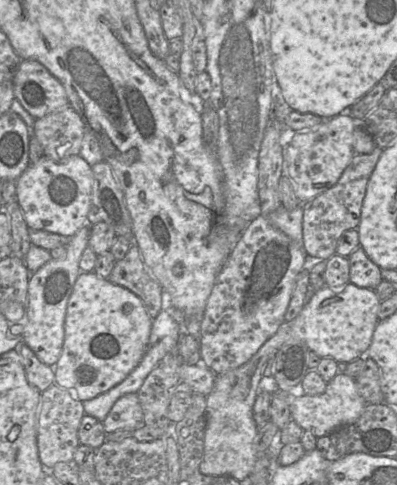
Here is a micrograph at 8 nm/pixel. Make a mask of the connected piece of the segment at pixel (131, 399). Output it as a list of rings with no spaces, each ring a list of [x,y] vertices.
[[[128,393],[121,396],[114,403],[102,423],[106,433],[118,429],[137,429],[145,425],[137,393]]]

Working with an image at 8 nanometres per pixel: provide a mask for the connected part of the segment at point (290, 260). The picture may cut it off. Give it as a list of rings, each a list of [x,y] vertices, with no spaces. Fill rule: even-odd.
[[[260,214],[248,224],[215,280],[201,320],[201,359],[216,375],[246,363],[277,332],[284,322],[297,275],[303,269],[306,256],[303,247],[273,227],[266,216]]]

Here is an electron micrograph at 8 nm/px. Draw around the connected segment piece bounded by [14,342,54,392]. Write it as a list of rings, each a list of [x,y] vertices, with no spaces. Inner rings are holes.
[[[23,342],[18,343],[14,350],[19,355],[27,381],[33,388],[42,392],[54,384],[54,366],[42,363]]]

